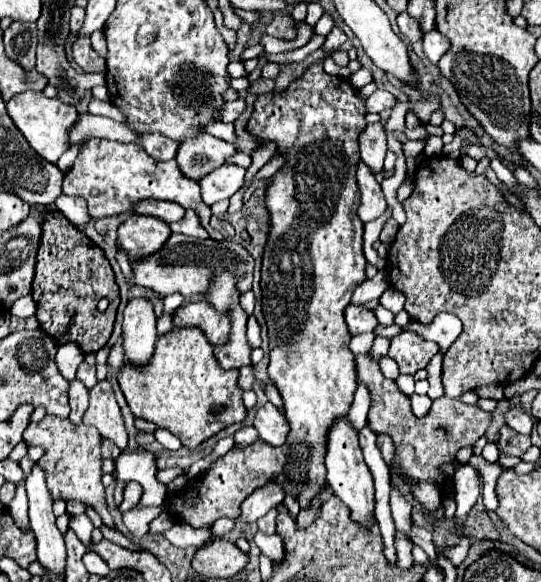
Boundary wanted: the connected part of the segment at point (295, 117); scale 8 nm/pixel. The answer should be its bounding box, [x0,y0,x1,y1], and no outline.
[170,62,366,528]

